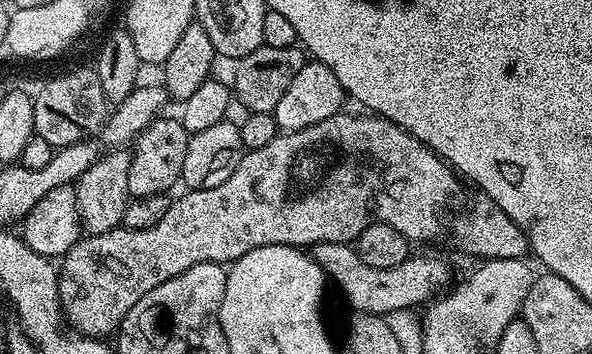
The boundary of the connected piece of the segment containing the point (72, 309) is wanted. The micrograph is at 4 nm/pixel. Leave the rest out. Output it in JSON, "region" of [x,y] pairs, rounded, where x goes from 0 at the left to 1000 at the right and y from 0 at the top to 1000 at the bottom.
{"region":[[[576,314],[529,359],[515,359],[500,376],[473,373],[471,384],[461,393],[461,404],[454,404],[449,415],[416,424],[400,483],[394,483],[394,494],[387,494],[387,506],[380,506],[380,517],[367,517],[367,528],[353,528],[351,534],[324,534],[311,542],[311,556],[301,559],[297,554],[289,571],[285,596],[279,596],[279,607],[272,607],[272,619],[258,641],[245,641],[243,647],[199,641],[177,661],[142,667],[103,737],[105,780],[100,788],[100,833],[108,898],[118,910],[128,941],[140,944],[142,952],[186,955],[186,941],[189,949],[208,915],[211,890],[218,890],[221,870],[238,845],[245,845],[245,833],[252,833],[252,822],[258,822],[258,811],[272,811],[272,799],[306,777],[306,766],[319,766],[319,754],[333,754],[333,743],[358,737],[368,749],[382,751],[389,740],[407,732],[407,720],[449,692],[497,692],[500,698],[578,692],[598,684],[610,664],[610,653],[617,653],[617,641],[625,636],[664,641],[664,653],[677,653],[677,664],[691,686],[738,678],[748,658],[748,621],[755,613],[755,588],[767,573],[769,554],[775,545],[777,503],[769,480],[742,435],[733,432],[723,410],[713,410],[677,356],[666,353],[655,331],[639,325],[605,331],[600,319],[586,316]]]}

